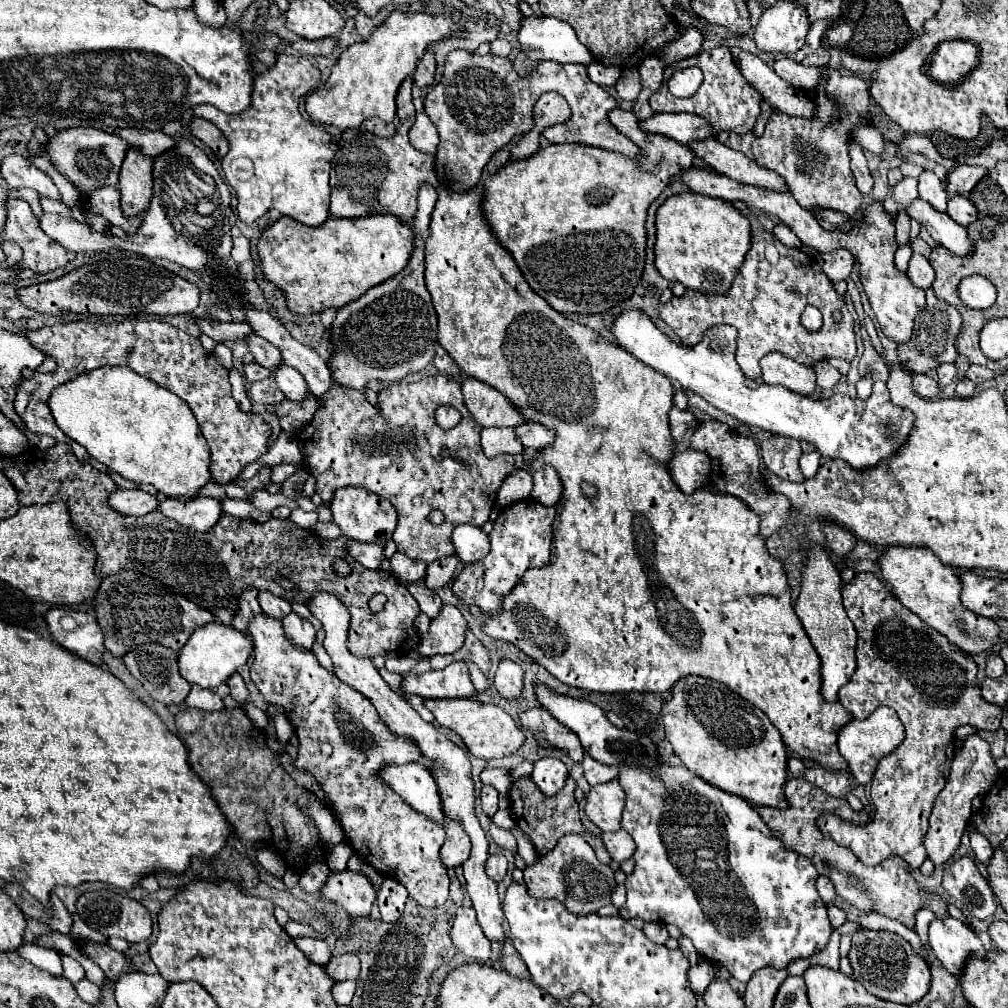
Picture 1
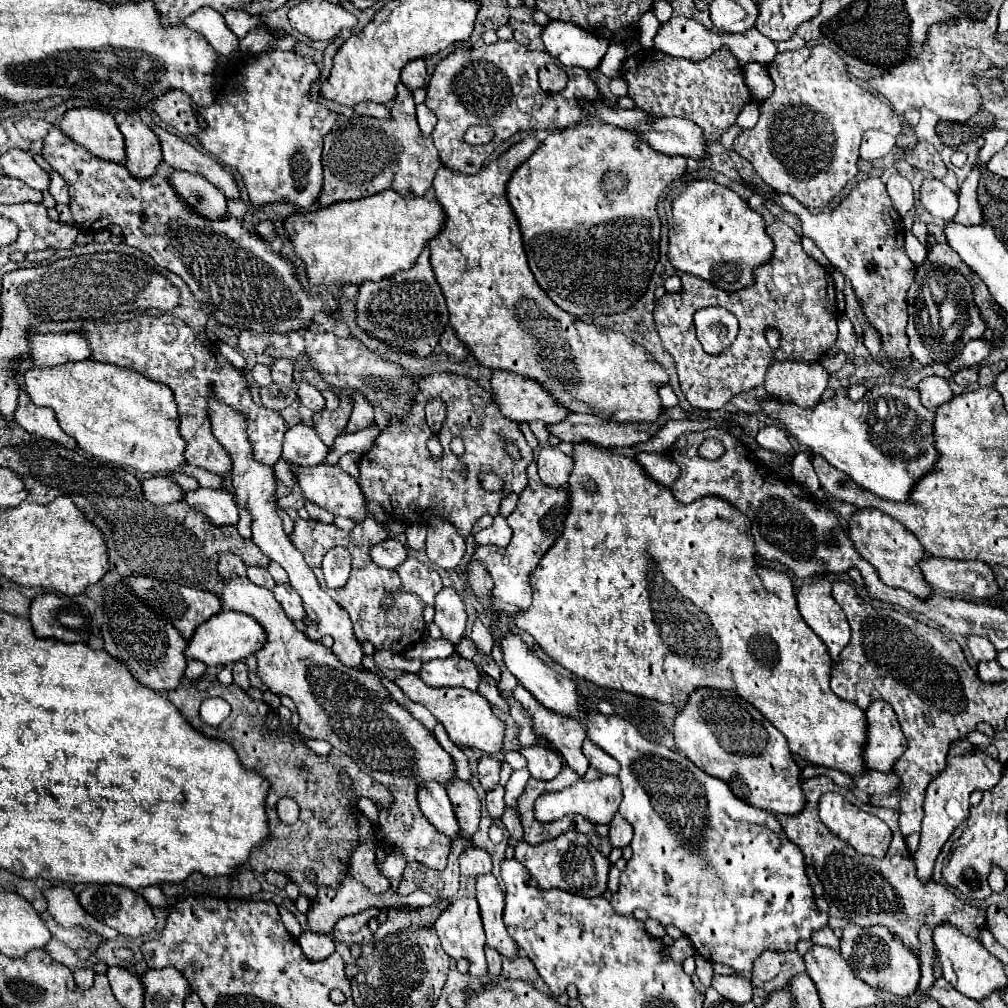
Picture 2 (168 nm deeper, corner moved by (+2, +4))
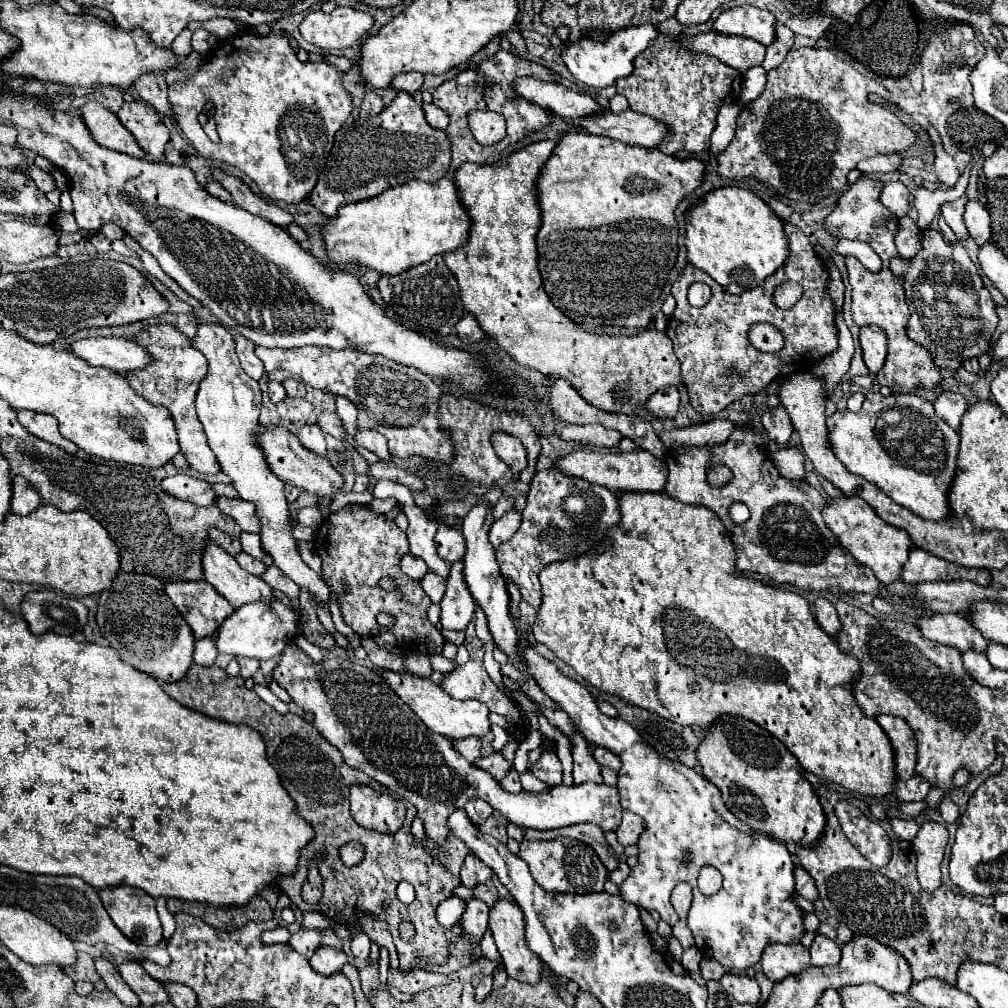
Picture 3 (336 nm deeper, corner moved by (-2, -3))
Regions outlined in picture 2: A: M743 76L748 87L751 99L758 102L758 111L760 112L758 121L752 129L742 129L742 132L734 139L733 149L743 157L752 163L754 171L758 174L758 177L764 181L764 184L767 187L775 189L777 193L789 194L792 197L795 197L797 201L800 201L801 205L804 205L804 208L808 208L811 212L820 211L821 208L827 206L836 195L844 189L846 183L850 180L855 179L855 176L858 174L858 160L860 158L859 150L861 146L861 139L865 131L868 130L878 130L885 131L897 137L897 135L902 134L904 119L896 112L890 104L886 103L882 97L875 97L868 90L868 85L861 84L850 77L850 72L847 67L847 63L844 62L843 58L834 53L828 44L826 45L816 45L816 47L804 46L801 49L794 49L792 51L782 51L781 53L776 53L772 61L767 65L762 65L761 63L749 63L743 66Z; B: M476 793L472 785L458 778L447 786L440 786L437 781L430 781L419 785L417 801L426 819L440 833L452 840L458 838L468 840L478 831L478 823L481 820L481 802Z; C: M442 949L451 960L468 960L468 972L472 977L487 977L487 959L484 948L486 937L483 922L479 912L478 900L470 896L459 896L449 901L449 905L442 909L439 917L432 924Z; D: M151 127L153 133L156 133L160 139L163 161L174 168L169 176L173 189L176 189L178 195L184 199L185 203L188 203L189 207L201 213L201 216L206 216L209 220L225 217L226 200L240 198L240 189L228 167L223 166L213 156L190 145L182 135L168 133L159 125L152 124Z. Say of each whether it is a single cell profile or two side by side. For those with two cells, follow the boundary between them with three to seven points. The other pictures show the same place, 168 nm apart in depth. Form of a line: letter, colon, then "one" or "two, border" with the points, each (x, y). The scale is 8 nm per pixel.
A: two, border (767, 65), (767, 72), (773, 82), (773, 90), (766, 98), (758, 102)
B: two, border (445, 786), (444, 788), (455, 812), (463, 838)
C: one
D: two, border (174, 170), (183, 169), (201, 174), (227, 198)

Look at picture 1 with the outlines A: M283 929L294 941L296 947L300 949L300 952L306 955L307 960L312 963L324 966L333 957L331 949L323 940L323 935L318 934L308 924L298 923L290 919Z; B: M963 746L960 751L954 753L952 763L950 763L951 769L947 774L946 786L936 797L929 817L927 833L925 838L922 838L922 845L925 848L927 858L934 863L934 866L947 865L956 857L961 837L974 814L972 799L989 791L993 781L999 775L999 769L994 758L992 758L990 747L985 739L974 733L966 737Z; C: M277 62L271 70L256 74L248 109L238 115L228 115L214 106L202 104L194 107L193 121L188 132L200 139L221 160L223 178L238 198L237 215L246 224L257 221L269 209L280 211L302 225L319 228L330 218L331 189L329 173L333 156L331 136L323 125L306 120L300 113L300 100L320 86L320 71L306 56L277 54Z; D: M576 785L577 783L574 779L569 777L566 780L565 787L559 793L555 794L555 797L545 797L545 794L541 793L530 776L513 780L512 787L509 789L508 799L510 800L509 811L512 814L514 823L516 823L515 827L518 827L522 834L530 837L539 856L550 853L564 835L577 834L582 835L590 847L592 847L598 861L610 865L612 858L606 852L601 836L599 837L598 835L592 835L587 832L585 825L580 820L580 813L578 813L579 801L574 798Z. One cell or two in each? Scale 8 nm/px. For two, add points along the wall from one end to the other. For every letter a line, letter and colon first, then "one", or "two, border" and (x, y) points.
A: two, border (292, 939), (299, 935), (311, 935), (322, 939)
B: one
C: two, border (194, 118), (197, 116), (209, 120), (226, 137), (228, 148), (220, 159)
D: one

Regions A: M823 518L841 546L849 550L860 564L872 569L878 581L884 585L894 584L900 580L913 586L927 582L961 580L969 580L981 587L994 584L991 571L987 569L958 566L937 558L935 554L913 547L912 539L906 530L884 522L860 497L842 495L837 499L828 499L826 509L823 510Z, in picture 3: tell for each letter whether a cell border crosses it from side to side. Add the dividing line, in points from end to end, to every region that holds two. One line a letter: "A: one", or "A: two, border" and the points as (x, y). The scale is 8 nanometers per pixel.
A: two, border (913, 547), (901, 571), (900, 577), (902, 579)

